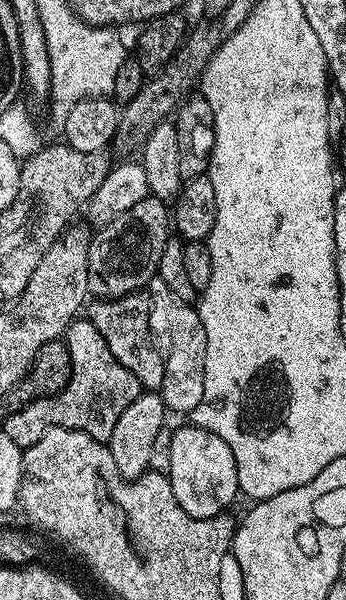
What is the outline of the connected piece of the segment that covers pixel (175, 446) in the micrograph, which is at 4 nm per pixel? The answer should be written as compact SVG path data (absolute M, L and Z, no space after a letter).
M187 425L170 431L170 484L180 509L197 519L211 519L223 514L234 498L239 498L238 478L236 477L236 457L224 441L203 427Z

